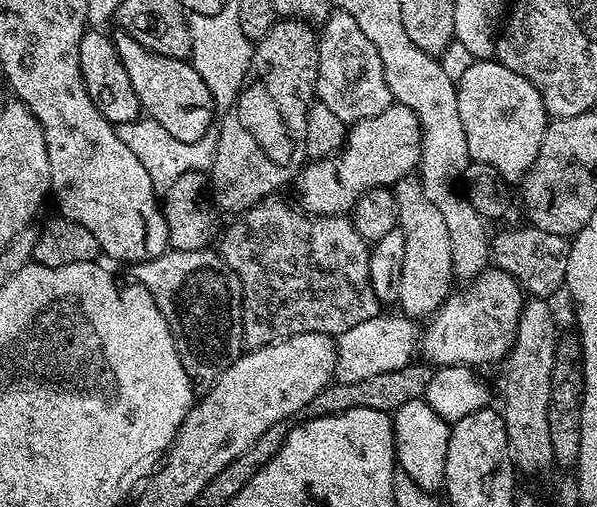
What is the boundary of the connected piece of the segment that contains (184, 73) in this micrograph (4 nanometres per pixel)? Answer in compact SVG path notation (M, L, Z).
M124 32L112 35L113 47L131 79L131 88L139 100L142 111L157 121L180 142L199 142L210 133L215 103L203 76L193 67L192 61L171 56L159 56L145 50L139 40Z

